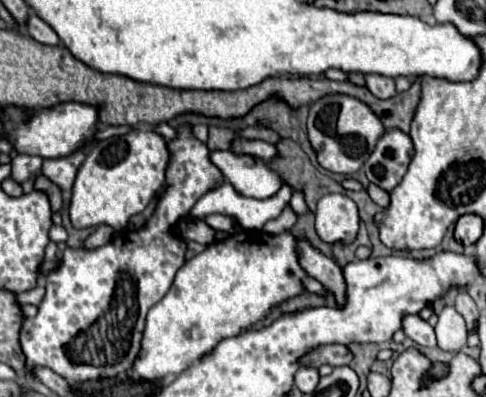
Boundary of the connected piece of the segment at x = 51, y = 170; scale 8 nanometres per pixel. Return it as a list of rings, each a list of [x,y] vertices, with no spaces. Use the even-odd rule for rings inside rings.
[[[78,150],[66,158],[54,158],[54,160],[44,160],[42,164],[42,174],[52,180],[56,186],[60,186],[62,196],[64,196],[64,210],[68,208],[70,202],[70,190],[76,178],[76,170],[84,160],[84,152]]]

